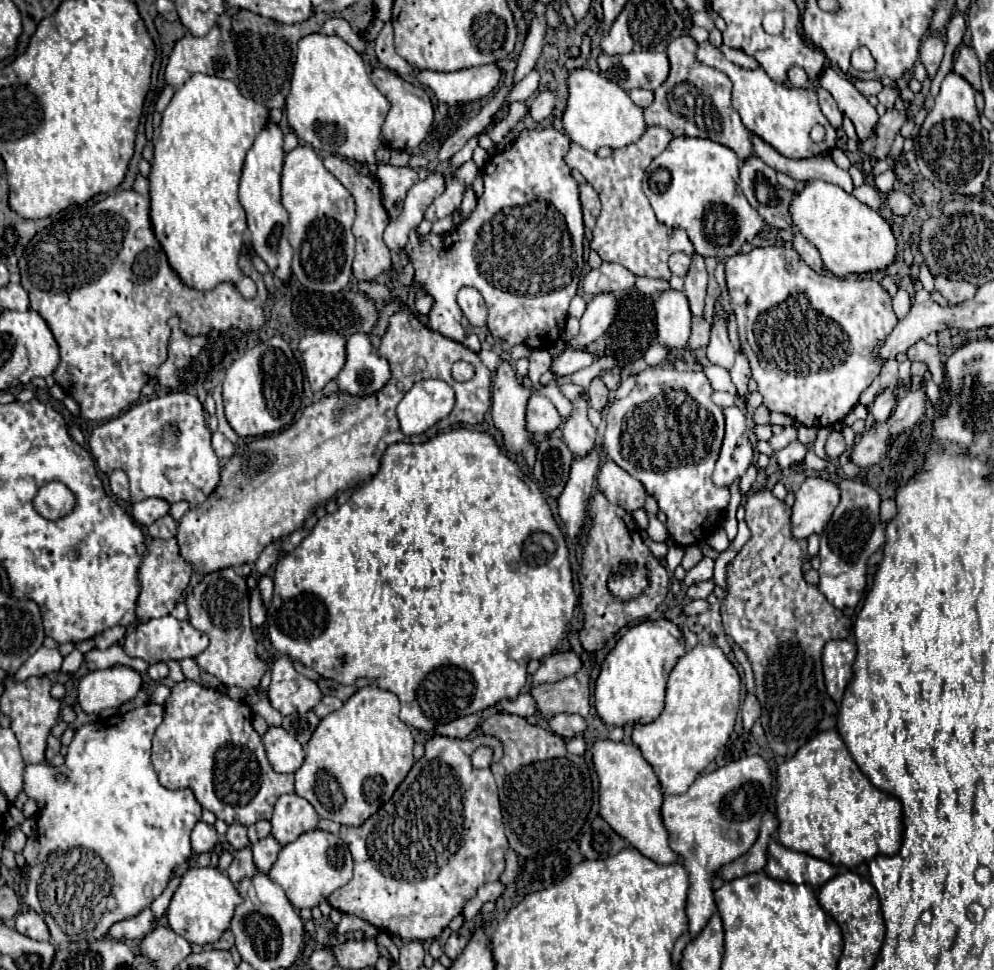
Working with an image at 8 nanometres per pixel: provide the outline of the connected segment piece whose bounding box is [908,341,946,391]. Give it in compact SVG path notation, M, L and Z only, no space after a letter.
M918 341L908 349L910 361L922 361L928 365L933 381L944 391L946 389L945 371L942 371L939 349L936 345L928 345L926 341Z

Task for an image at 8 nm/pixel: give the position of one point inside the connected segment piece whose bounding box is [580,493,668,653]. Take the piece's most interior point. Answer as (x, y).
(613, 539)

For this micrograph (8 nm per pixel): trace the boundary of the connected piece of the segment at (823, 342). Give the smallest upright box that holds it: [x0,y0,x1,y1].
[726,245,898,427]

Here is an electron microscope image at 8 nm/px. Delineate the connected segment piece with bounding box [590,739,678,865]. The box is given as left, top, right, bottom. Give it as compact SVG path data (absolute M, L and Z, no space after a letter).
M596 739L590 747L594 771L598 775L598 801L600 815L624 837L632 847L640 849L648 859L670 865L678 861L676 853L668 849L668 833L664 833L664 825L660 825L660 801L664 799L660 783L652 773L648 761L644 761L640 749L632 743Z

